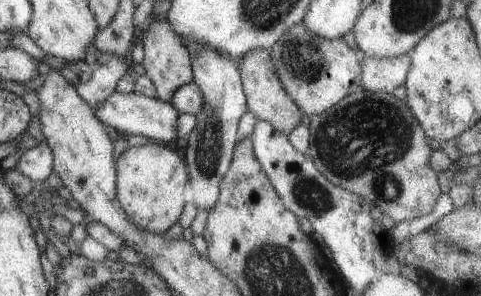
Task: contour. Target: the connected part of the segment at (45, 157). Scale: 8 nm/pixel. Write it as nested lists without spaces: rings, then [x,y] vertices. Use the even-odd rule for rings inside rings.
[[[46,142],[37,143],[35,147],[27,149],[16,163],[16,171],[32,179],[34,183],[52,181],[54,178],[54,153]]]

